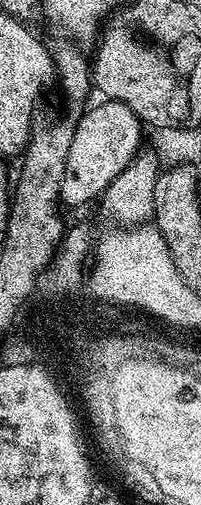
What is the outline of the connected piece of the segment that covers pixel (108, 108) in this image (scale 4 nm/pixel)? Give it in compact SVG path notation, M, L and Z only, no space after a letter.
M115 99L99 101L83 116L78 116L73 142L69 144L69 157L65 161L65 177L61 177L59 197L64 208L83 207L100 198L113 180L135 160L143 143L143 120L129 109L129 105Z

